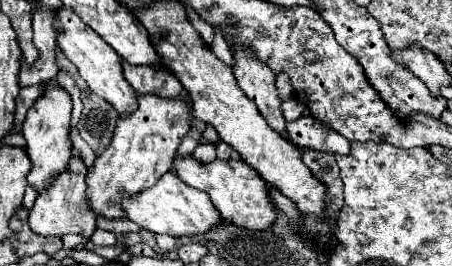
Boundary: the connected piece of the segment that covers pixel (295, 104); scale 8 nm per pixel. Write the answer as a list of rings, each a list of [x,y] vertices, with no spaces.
[[[290,99],[290,101],[284,101],[284,103],[282,103],[282,115],[284,115],[286,123],[300,119],[304,109],[306,109],[306,105],[300,103],[300,101],[296,101],[296,99]]]

